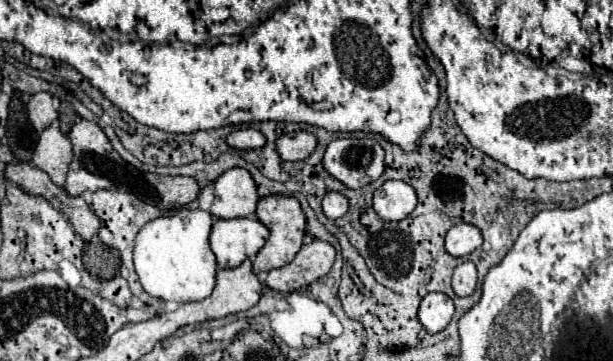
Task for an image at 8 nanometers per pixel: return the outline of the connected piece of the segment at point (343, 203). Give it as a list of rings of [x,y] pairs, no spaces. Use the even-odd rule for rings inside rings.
[[[327,192],[325,198],[323,198],[323,212],[327,218],[335,220],[335,218],[341,218],[343,214],[347,214],[349,210],[349,200],[347,196],[343,196],[341,192]]]

